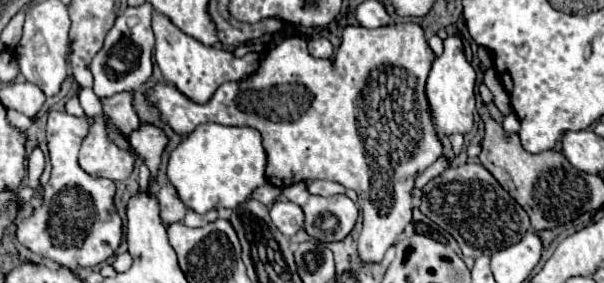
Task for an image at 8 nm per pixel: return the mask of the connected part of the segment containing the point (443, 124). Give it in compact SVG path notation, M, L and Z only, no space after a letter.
M453 34L445 40L445 52L433 62L427 78L427 100L431 102L431 114L435 114L435 126L439 130L447 134L467 134L471 130L475 112L475 84L477 74L467 62L463 40L459 34Z

